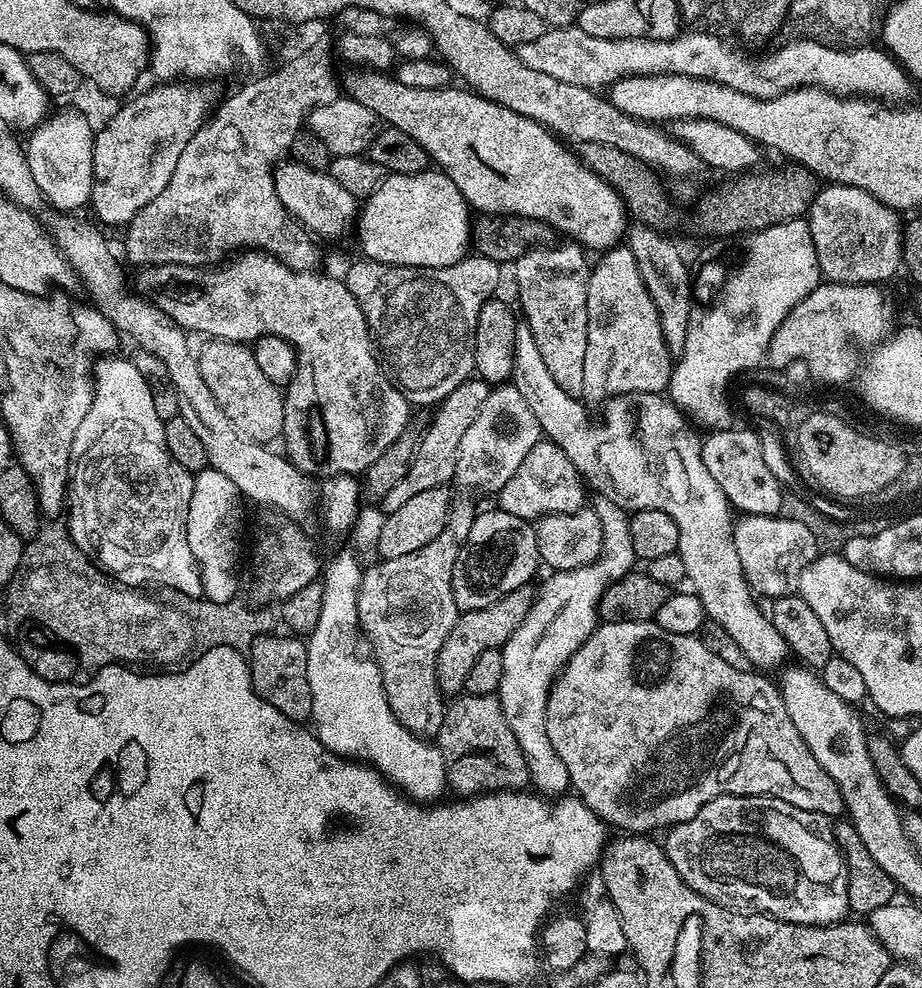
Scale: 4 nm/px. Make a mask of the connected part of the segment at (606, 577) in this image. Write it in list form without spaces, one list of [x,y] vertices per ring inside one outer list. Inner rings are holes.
[[[600,498],[597,501],[595,501],[594,507],[598,514],[598,522],[602,522],[602,550],[599,558],[593,564],[587,564],[574,570],[553,571],[552,577],[541,588],[538,588],[536,600],[530,606],[530,614],[526,614],[526,622],[522,622],[522,626],[518,626],[518,630],[514,630],[514,634],[504,643],[502,649],[504,669],[498,693],[502,714],[506,714],[506,722],[510,726],[510,730],[514,730],[514,738],[518,738],[518,746],[522,746],[531,787],[537,793],[549,798],[556,798],[567,793],[570,785],[566,766],[563,764],[562,758],[558,758],[554,746],[550,743],[550,736],[546,734],[548,692],[556,677],[559,676],[561,668],[564,667],[564,663],[578,650],[578,646],[582,646],[582,642],[586,638],[590,638],[590,634],[596,628],[602,594],[616,580],[621,580],[633,571],[634,565],[637,563],[634,546],[630,542],[629,513],[606,498]]]

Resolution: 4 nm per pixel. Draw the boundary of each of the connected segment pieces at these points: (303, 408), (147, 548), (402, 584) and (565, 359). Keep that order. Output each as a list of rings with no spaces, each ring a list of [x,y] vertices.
[[[255,250],[241,251],[235,258],[229,259],[227,262],[217,263],[215,266],[153,264],[141,267],[139,272],[139,295],[149,300],[158,310],[162,310],[162,314],[166,314],[178,327],[184,329],[185,333],[201,332],[204,338],[233,340],[236,344],[254,342],[263,336],[277,336],[294,349],[296,352],[296,369],[292,375],[292,381],[287,384],[286,391],[284,392],[284,431],[282,433],[282,441],[284,440],[285,449],[283,448],[283,451],[288,459],[305,476],[309,478],[315,477],[315,472],[321,472],[321,477],[324,478],[331,478],[341,474],[363,474],[372,465],[374,458],[379,458],[381,454],[385,453],[388,446],[394,446],[394,442],[398,442],[401,434],[409,431],[408,411],[410,411],[410,405],[408,399],[392,383],[387,371],[382,367],[381,361],[378,359],[378,353],[372,343],[372,336],[368,333],[366,318],[362,314],[362,306],[358,306],[354,294],[350,294],[350,290],[345,286],[343,279],[336,277],[335,280],[332,276],[323,276],[320,270],[296,272],[278,258],[271,256],[269,252],[257,252]]]
[[[116,354],[105,355],[97,359],[94,364],[93,401],[90,404],[90,410],[86,413],[86,418],[83,418],[82,424],[75,431],[73,444],[70,446],[66,514],[73,519],[67,524],[75,529],[76,539],[80,540],[85,547],[89,544],[97,546],[104,557],[104,563],[108,564],[112,571],[119,572],[124,580],[161,580],[167,586],[182,588],[185,592],[199,592],[199,588],[203,585],[202,578],[194,562],[194,554],[190,552],[190,542],[186,542],[186,514],[190,510],[190,494],[194,490],[193,473],[178,466],[178,462],[174,462],[174,458],[168,453],[168,447],[164,445],[164,420],[158,418],[158,410],[154,410],[154,394],[146,378],[138,370],[138,366],[132,364],[131,359],[119,360],[118,357],[119,355]]]
[[[453,503],[446,526],[442,534],[434,538],[434,542],[426,542],[422,550],[414,550],[414,554],[406,554],[402,558],[381,559],[380,564],[373,568],[365,567],[360,578],[358,618],[361,633],[367,643],[368,640],[372,643],[370,652],[380,667],[386,698],[390,702],[390,710],[394,710],[394,718],[398,718],[398,722],[402,722],[402,726],[406,726],[416,736],[439,737],[444,721],[446,700],[436,681],[438,650],[442,650],[442,642],[446,642],[446,634],[450,634],[458,615],[452,589],[454,562],[458,562],[460,548],[466,542],[470,526],[477,515],[477,509],[472,509],[470,505]]]
[[[575,242],[556,243],[530,248],[515,260],[516,288],[520,291],[520,304],[524,307],[523,319],[534,334],[534,342],[538,342],[546,370],[554,374],[554,382],[558,382],[566,394],[579,397],[584,391],[583,363],[586,358],[588,329],[586,290],[590,260],[588,264],[584,257],[585,249],[581,245]]]

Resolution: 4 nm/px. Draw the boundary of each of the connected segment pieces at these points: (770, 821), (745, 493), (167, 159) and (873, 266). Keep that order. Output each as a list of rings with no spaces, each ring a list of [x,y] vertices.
[[[719,796],[694,818],[667,829],[664,852],[674,870],[698,894],[723,908],[755,910],[782,922],[806,926],[839,924],[849,915],[848,867],[832,833],[833,821],[827,816],[790,806],[773,796]]]
[[[751,427],[712,430],[702,440],[702,462],[710,470],[714,482],[722,486],[729,504],[737,513],[746,516],[774,516],[780,511],[785,493],[780,492],[781,481],[770,472],[762,458],[759,439]]]
[[[160,82],[155,86],[141,96],[133,95],[133,100],[122,105],[108,125],[96,132],[90,208],[96,211],[95,219],[101,225],[128,225],[146,202],[154,202],[166,190],[186,142],[194,138],[209,115],[208,100],[200,89],[203,87],[188,82]]]
[[[828,184],[814,196],[806,213],[818,254],[821,277],[833,284],[883,285],[904,263],[904,229],[901,213],[878,202],[866,190]]]

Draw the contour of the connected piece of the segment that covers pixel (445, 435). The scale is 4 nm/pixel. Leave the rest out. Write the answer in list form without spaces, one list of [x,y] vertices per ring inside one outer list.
[[[469,378],[462,382],[444,400],[441,400],[436,412],[432,416],[432,421],[428,424],[428,429],[423,429],[420,442],[416,446],[416,453],[410,462],[410,470],[406,470],[406,478],[386,494],[382,502],[385,513],[398,510],[398,506],[406,506],[410,498],[417,494],[422,494],[422,490],[434,490],[453,483],[456,474],[456,459],[458,458],[458,446],[462,443],[462,438],[466,434],[466,429],[474,423],[474,418],[478,415],[478,410],[482,402],[486,402],[490,385],[479,378]]]

